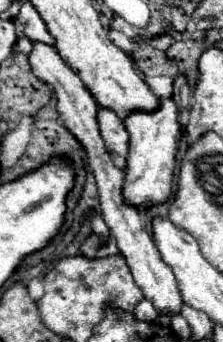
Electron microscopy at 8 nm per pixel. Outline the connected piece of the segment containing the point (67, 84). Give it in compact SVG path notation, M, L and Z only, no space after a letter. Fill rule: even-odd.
M32 42L32 52L28 54L32 72L44 80L46 84L52 84L56 98L58 98L58 112L64 116L66 120L66 128L70 130L70 134L82 144L84 154L86 154L86 162L92 170L92 174L96 176L96 184L98 184L98 196L100 196L100 214L104 216L106 226L110 228L110 234L116 238L118 242L118 250L120 254L126 258L126 264L134 276L134 282L140 286L140 290L144 292L146 300L150 300L158 312L156 322L168 326L174 314L180 314L182 308L182 296L180 290L176 286L174 274L172 270L162 262L152 236L148 234L146 228L142 228L142 220L140 220L140 212L150 212L150 208L144 206L132 206L126 204L124 196L122 196L122 186L124 186L124 172L118 170L112 164L112 158L104 146L104 140L100 136L98 130L98 122L96 122L96 110L98 104L94 100L94 96L88 92L88 88L84 88L84 82L80 80L80 76L76 76L76 72L72 72L72 68L68 68L68 64L64 64L64 60L58 56L58 52L54 50L54 46L48 44L40 44L40 42Z

